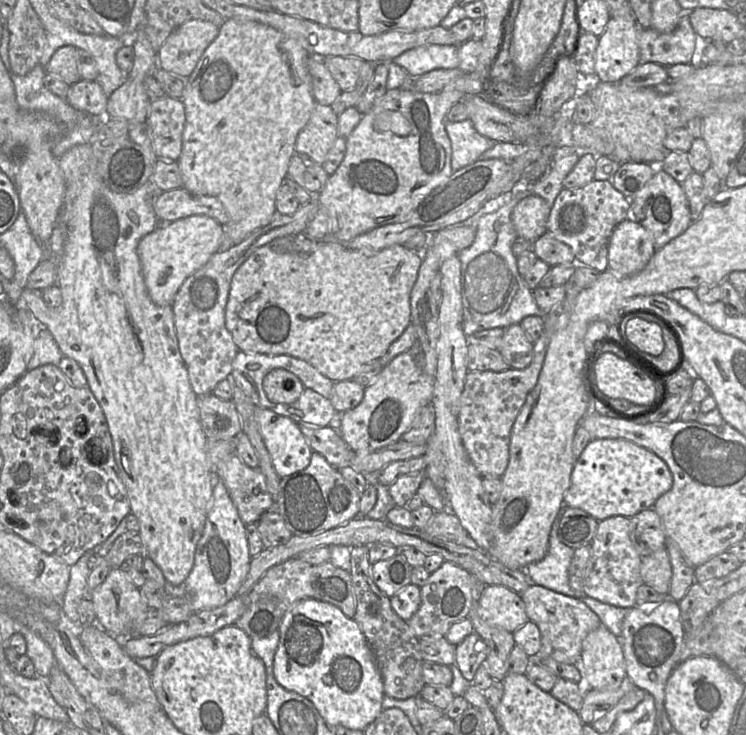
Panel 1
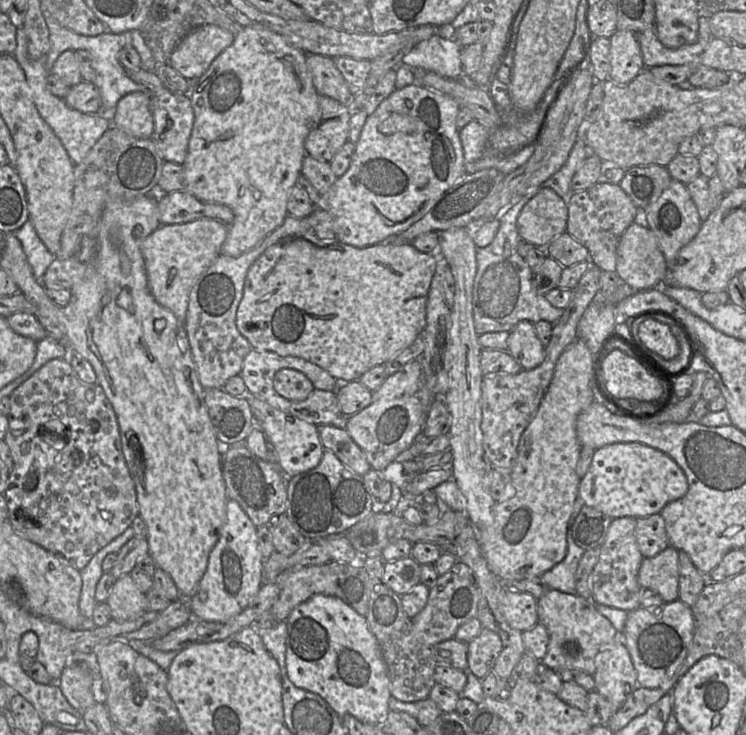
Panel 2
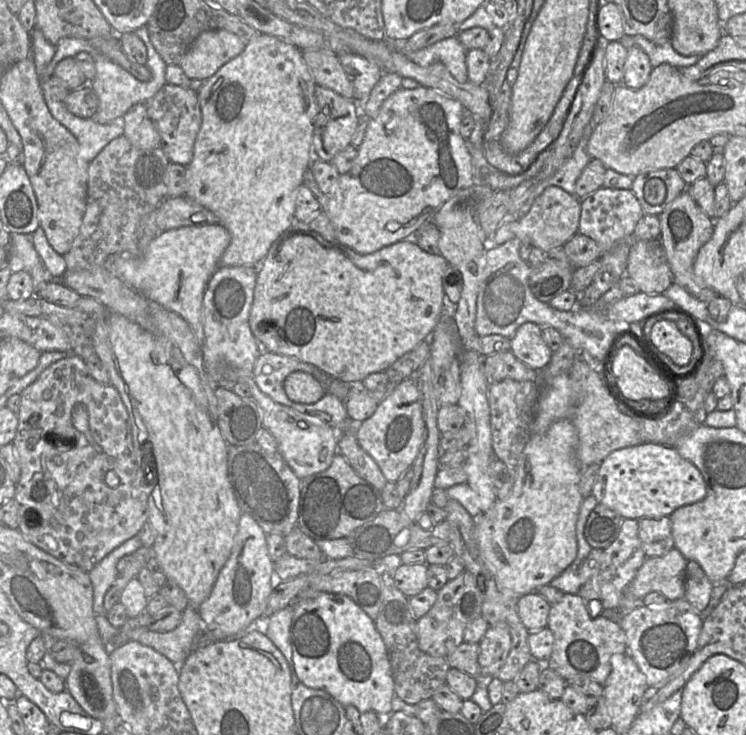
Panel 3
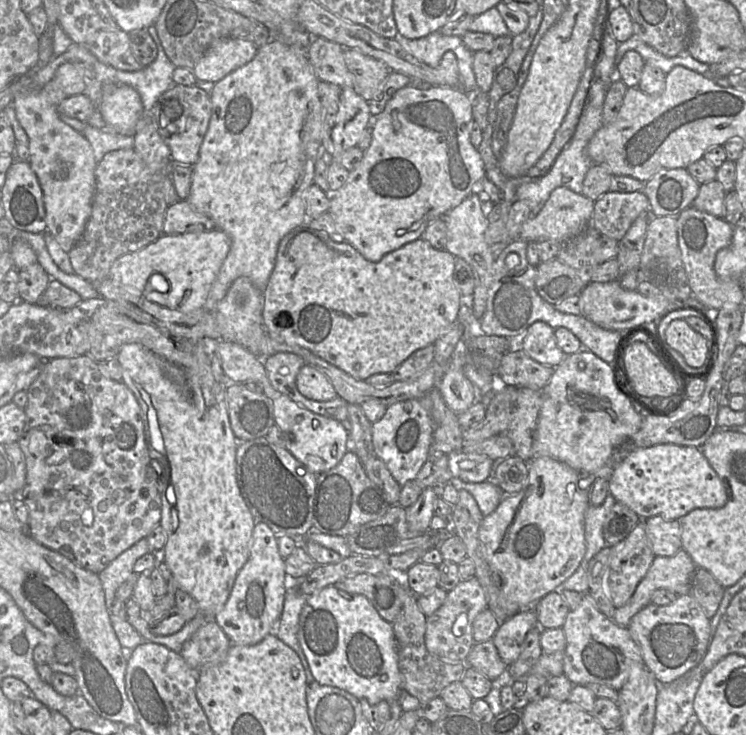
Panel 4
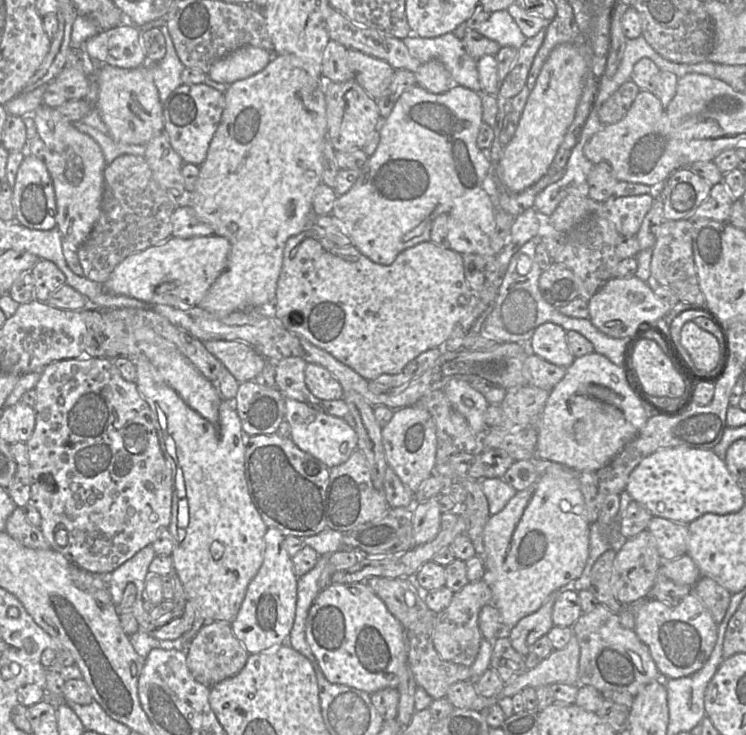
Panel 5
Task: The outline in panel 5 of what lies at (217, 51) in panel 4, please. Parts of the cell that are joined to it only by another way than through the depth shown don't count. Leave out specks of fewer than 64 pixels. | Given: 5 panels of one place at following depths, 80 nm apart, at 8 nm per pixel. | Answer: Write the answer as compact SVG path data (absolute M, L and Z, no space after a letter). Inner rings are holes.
M245 46L216 61L209 69L208 78L230 85L262 71L275 57L265 49Z

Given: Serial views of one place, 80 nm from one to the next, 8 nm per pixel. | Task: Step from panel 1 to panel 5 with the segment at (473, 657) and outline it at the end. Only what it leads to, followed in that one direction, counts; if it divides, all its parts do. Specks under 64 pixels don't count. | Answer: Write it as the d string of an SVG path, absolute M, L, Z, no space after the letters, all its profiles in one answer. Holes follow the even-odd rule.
M566 585L554 591L536 612L522 618L514 627L506 630L506 635L512 647L521 655L526 656L539 638L547 636L554 627L552 621L553 605L556 598L564 591L574 590Z

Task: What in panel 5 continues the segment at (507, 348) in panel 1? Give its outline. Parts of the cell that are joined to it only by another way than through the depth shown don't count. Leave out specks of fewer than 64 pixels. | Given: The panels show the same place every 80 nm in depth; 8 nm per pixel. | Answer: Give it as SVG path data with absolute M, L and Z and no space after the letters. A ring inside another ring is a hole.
M547 322L535 330L527 344L533 354L555 365L569 367L576 357L568 348L566 334L560 325Z

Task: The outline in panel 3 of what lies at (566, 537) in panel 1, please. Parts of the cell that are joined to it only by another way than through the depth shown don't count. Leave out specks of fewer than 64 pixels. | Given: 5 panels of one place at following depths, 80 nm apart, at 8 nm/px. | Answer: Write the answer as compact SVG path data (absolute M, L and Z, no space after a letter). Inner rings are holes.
M603 504L591 510L585 526L585 538L593 549L605 549L618 537L625 518Z

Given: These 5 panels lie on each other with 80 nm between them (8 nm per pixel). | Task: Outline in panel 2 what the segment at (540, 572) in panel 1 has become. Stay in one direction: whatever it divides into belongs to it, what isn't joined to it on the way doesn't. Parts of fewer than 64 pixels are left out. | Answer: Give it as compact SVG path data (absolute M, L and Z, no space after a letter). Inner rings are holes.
M568 533L566 557L549 571L545 572L540 577L541 582L551 589L576 595L575 574L584 553L585 550L579 547L575 543L572 535Z

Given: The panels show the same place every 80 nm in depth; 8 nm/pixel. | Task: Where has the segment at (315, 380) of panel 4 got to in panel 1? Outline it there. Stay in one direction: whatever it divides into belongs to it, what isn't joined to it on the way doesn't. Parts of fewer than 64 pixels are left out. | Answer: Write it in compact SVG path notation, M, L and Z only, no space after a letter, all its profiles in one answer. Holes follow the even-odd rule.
M276 368L265 375L263 389L271 402L287 404L295 402L305 386L294 373Z

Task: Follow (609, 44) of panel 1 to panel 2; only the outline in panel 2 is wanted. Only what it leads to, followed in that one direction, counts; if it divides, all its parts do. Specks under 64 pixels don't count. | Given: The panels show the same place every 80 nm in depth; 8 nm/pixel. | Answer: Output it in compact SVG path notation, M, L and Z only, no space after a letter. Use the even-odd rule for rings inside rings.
M618 29L610 40L610 81L626 85L646 67L637 41L637 34Z

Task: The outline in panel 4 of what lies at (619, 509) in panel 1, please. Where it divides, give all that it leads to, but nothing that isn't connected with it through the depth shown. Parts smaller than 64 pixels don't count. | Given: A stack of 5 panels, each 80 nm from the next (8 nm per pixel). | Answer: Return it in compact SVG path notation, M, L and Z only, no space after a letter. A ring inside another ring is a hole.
M658 444L632 451L615 469L609 494L637 513L641 519L659 516L679 520L700 508L722 508L729 500L724 481L709 464L700 448Z

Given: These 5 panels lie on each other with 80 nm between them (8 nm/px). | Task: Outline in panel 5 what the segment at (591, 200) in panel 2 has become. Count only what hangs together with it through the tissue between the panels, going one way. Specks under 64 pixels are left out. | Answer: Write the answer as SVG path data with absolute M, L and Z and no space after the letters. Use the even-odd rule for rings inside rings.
M643 194L629 197L614 196L603 204L606 205L606 217L615 225L617 231L624 237L632 237L639 231L654 201L652 195Z

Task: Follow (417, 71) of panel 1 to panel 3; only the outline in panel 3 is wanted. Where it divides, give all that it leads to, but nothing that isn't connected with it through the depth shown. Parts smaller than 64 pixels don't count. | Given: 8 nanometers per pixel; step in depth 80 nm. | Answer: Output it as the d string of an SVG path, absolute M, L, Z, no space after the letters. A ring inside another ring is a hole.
M456 36L439 40L409 54L410 60L421 66L443 63L458 82L469 81L466 56L467 49Z

